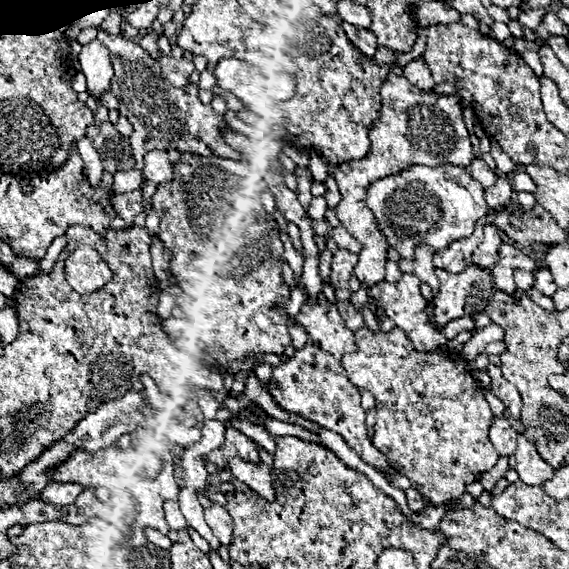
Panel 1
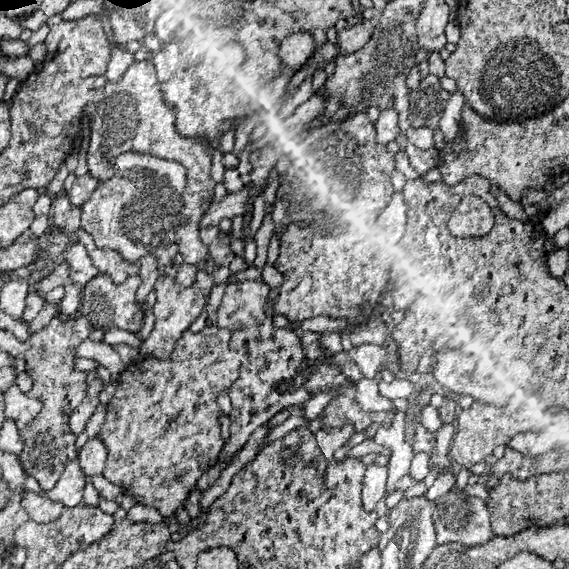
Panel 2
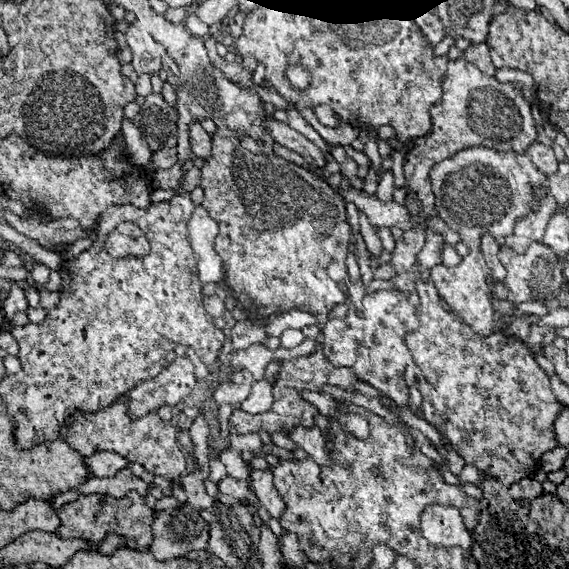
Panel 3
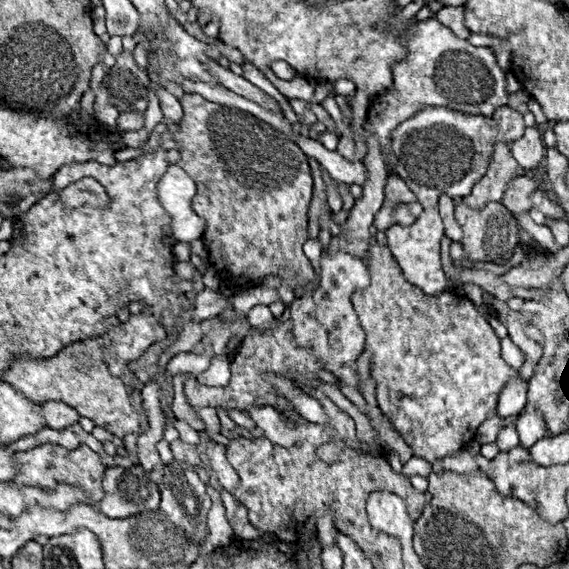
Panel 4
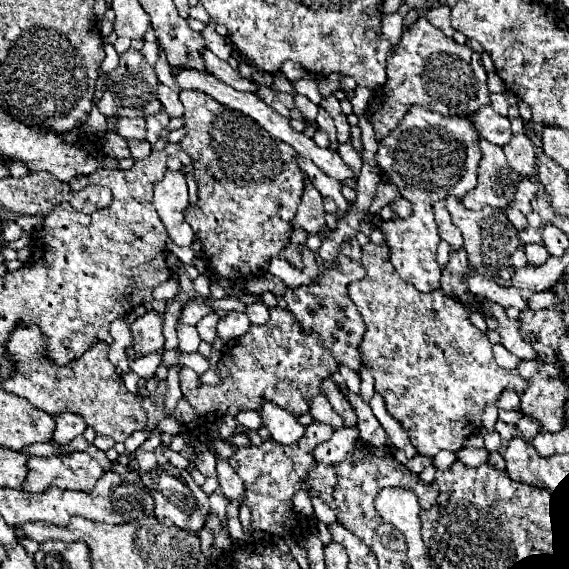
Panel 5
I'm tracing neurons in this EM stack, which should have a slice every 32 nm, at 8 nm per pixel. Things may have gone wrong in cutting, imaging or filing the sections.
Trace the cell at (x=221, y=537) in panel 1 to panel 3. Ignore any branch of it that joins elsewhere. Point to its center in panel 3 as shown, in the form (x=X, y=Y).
(x=262, y=481)

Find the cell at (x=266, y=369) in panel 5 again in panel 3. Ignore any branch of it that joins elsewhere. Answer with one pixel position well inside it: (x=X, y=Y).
(x=311, y=373)

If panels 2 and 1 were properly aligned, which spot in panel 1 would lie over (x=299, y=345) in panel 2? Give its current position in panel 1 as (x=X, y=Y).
(x=276, y=378)

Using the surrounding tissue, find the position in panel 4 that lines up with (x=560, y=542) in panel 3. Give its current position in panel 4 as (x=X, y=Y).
(x=483, y=521)

